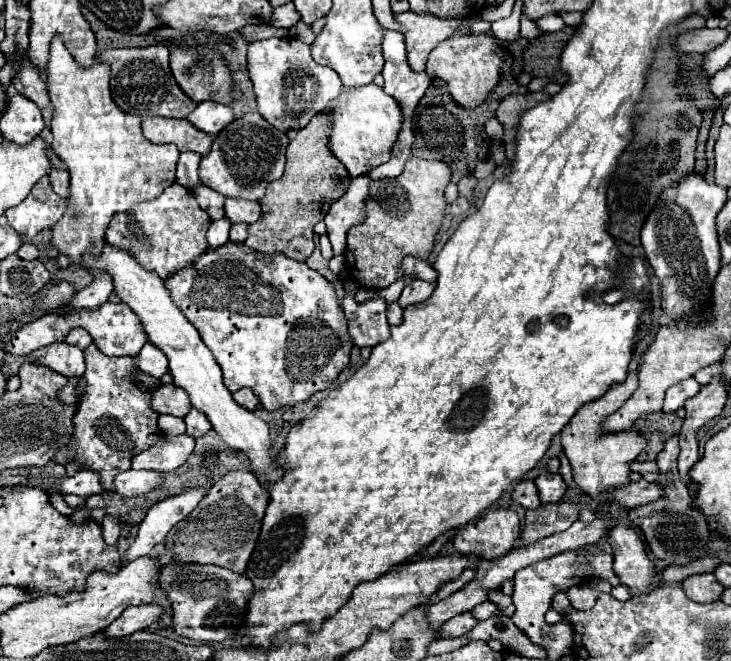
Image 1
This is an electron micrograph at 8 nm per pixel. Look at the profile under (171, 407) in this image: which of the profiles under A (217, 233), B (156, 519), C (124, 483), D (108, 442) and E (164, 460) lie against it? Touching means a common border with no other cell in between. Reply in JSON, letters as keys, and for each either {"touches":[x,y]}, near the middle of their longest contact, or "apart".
{"A":"apart","B":"apart","C":"apart","D":{"touches":[152,406]},"E":"apart"}

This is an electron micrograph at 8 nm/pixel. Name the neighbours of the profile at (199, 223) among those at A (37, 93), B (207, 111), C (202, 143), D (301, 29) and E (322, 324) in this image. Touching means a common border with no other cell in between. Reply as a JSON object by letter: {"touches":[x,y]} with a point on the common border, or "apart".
{"A":"apart","B":"apart","C":"apart","D":"apart","E":{"touches":[187,265]}}

